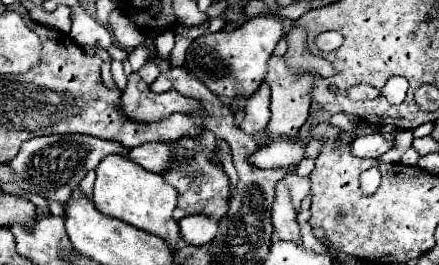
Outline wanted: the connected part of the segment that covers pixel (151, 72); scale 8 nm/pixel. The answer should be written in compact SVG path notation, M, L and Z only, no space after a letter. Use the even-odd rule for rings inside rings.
M147 60L137 74L141 76L141 80L143 80L145 84L153 84L153 82L157 80L157 76L159 76L159 68L157 68L155 62L149 62L149 60Z

